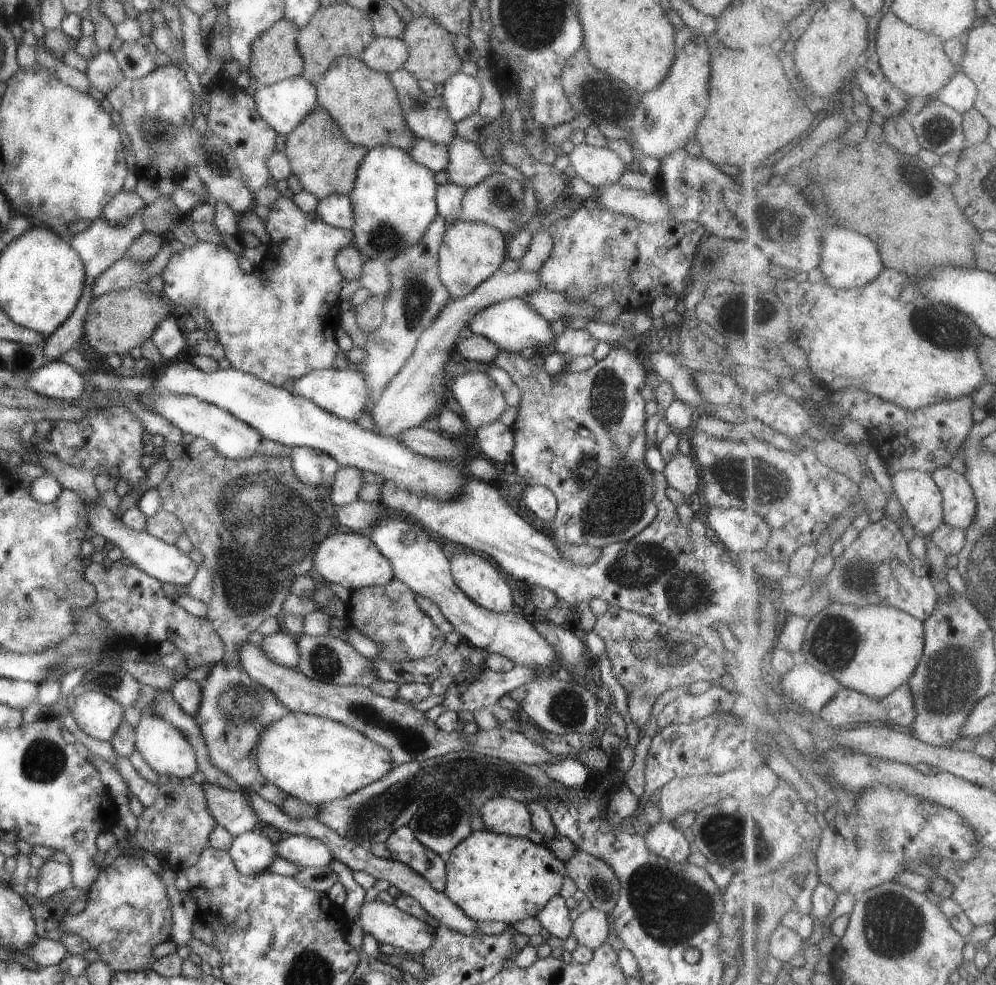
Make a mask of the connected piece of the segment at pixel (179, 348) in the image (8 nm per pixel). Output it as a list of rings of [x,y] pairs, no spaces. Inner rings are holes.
[[[174,316],[164,318],[158,324],[158,328],[154,330],[151,339],[167,363],[172,363],[189,355],[190,348],[187,343],[187,337],[184,337],[184,334],[176,325]]]

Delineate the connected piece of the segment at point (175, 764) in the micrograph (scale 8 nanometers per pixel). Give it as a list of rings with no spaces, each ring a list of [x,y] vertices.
[[[145,710],[140,717],[138,726],[134,729],[135,748],[141,754],[148,766],[160,774],[175,776],[179,780],[183,778],[192,778],[194,772],[198,770],[196,752],[192,744],[186,740],[185,734],[182,734],[178,728],[174,728],[167,720],[162,720],[151,710]]]

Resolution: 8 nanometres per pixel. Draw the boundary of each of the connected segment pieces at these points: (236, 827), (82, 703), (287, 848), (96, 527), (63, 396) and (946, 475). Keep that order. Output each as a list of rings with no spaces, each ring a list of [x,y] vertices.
[[[208,782],[198,786],[202,786],[208,810],[218,825],[226,828],[234,836],[255,830],[254,826],[260,822],[258,812],[254,812],[250,800],[244,796],[242,790],[236,792],[236,790],[214,786]]]
[[[84,691],[75,698],[71,713],[76,724],[94,740],[111,742],[124,720],[124,708],[101,692]]]
[[[292,835],[274,844],[276,856],[294,863],[301,868],[306,866],[328,866],[335,860],[332,850],[324,842],[304,835]]]
[[[100,501],[98,504],[94,502],[94,506],[85,506],[87,527],[92,528],[98,536],[102,536],[108,542],[111,542],[116,548],[122,550],[122,556],[133,565],[144,571],[148,576],[162,581],[162,584],[173,584],[174,587],[186,587],[196,576],[200,566],[196,565],[194,560],[190,559],[188,554],[178,549],[176,545],[166,544],[158,538],[150,536],[146,531],[136,532],[130,530],[128,526],[124,526],[120,522],[120,517],[116,518],[113,512]]]
[[[54,361],[34,370],[24,388],[47,398],[72,402],[84,394],[86,380],[72,365]]]
[[[950,467],[941,468],[933,475],[945,494],[946,523],[968,531],[978,521],[980,510],[968,476]]]

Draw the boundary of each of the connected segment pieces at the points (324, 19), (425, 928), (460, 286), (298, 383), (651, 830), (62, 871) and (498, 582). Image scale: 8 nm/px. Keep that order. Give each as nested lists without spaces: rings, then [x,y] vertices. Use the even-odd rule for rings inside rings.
[[[346,4],[321,5],[310,18],[310,22],[299,29],[297,47],[305,62],[302,76],[313,85],[326,74],[330,64],[340,56],[359,57],[361,52],[375,39],[371,18],[363,10]]]
[[[376,899],[362,904],[358,912],[357,925],[361,926],[365,932],[372,934],[380,945],[392,944],[408,954],[422,954],[434,942],[434,930],[431,926],[422,922],[420,918],[402,912],[395,904],[384,904]]]
[[[458,220],[447,227],[438,250],[439,277],[452,299],[468,296],[499,270],[500,264],[506,260],[507,241],[498,228],[484,222]]]
[[[356,367],[350,369],[322,369],[311,370],[308,374],[302,375],[292,382],[292,393],[298,394],[314,402],[322,410],[348,420],[355,422],[362,414],[366,412],[366,394],[368,386],[364,380],[364,374]]]
[[[662,820],[646,828],[644,833],[650,852],[672,862],[687,862],[692,848],[681,829],[668,824],[667,820]]]
[[[47,858],[46,864],[34,871],[39,887],[31,899],[37,904],[73,886],[70,865]]]
[[[466,551],[452,555],[449,558],[451,564],[451,576],[456,582],[456,586],[462,590],[474,604],[495,613],[509,613],[517,611],[517,606],[512,599],[512,590],[506,582],[503,571],[492,562],[490,558],[477,552]]]

